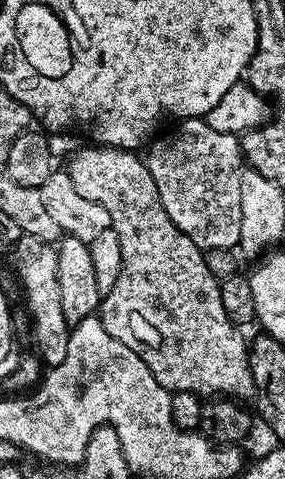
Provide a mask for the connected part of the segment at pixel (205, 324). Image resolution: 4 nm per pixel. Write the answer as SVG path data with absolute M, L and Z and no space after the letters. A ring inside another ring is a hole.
M101 145L86 146L90 147L80 148L70 159L70 164L68 164L70 180L72 185L76 185L76 193L80 193L80 197L88 197L88 201L102 203L104 209L108 209L110 225L113 227L116 237L120 237L120 253L122 254L120 277L116 277L116 285L112 285L112 289L101 296L100 318L103 329L112 333L112 337L116 337L116 341L128 345L128 349L132 349L132 353L136 353L136 357L140 357L140 361L144 361L144 365L148 365L148 369L152 369L152 377L156 377L156 381L160 381L160 385L164 385L164 389L168 392L190 391L199 397L229 397L235 401L249 400L254 393L254 382L250 368L248 339L238 332L241 330L224 313L224 305L220 305L219 280L214 279L212 273L208 271L203 248L196 246L183 231L176 229L176 225L168 217L168 213L160 201L156 181L152 181L152 173L146 168L146 164L141 158L137 159L134 156L137 154L133 150Z

